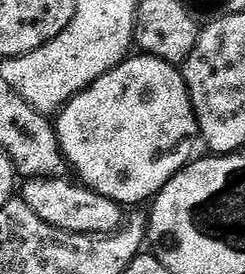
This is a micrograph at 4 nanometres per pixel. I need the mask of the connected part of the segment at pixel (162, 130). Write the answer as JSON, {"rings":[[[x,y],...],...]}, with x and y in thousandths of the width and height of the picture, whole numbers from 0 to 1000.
{"rings":[[[584,193],[543,197],[535,208],[506,219],[506,226],[486,230],[478,245],[465,252],[449,252],[449,266],[433,266],[416,281],[400,281],[400,296],[384,296],[376,307],[359,314],[343,332],[322,332],[314,347],[290,361],[269,387],[245,394],[237,416],[220,434],[220,460],[229,471],[229,511],[237,515],[237,529],[253,544],[253,558],[261,562],[261,580],[278,591],[282,613],[302,628],[310,624],[306,650],[322,657],[339,679],[367,686],[376,697],[396,697],[400,704],[416,704],[416,719],[449,719],[465,737],[486,741],[494,748],[527,748],[522,741],[588,741],[600,745],[608,734],[637,723],[641,712],[653,708],[657,690],[710,650],[722,631],[739,624],[747,609],[767,606],[771,595],[788,591],[792,562],[784,566],[784,547],[796,544],[800,522],[808,536],[808,467],[800,456],[800,416],[792,412],[792,398],[784,394],[784,358],[776,354],[776,339],[767,336],[767,314],[759,310],[759,296],[751,292],[751,263],[739,255],[722,234],[682,230],[678,223],[661,223],[645,208],[629,208],[624,201],[596,201]]]}

